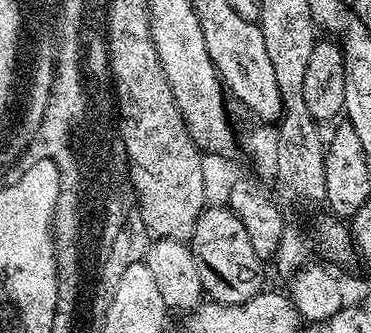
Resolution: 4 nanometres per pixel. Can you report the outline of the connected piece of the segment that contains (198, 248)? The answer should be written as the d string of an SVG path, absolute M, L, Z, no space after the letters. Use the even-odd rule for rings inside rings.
M208 205L200 214L197 224L193 228L189 239L190 250L196 260L197 270L206 297L213 302L222 302L224 306L241 306L250 298L255 298L264 289L263 266L264 263L253 252L253 244L249 244L249 232L245 232L245 224L226 205Z

